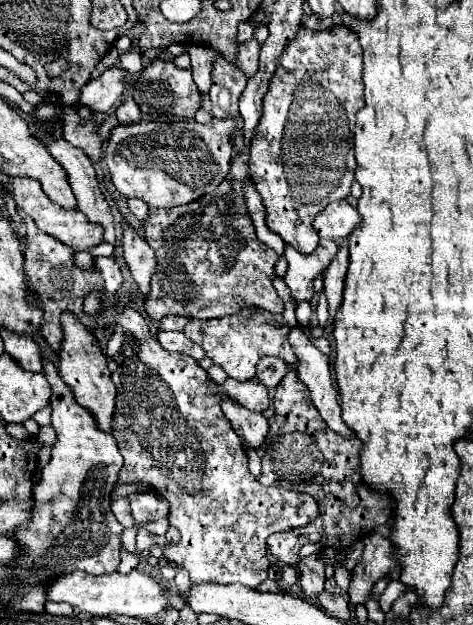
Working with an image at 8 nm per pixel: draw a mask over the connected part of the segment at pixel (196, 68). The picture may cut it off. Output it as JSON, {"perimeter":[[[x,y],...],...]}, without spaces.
{"perimeter":[[[188,44],[188,54],[192,58],[192,74],[194,82],[202,94],[208,94],[210,88],[210,72],[212,72],[212,58],[222,56],[214,46],[206,44]]]}

